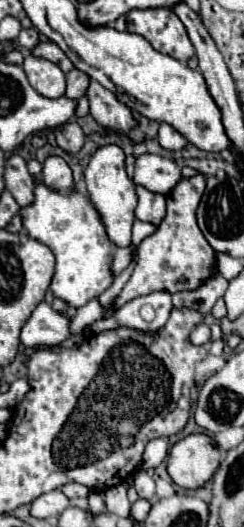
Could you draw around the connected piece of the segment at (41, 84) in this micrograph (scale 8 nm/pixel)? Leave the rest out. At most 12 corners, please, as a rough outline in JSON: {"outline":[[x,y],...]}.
{"outline":[[29,54],[23,70],[45,98],[65,94],[65,74],[49,60]]}

